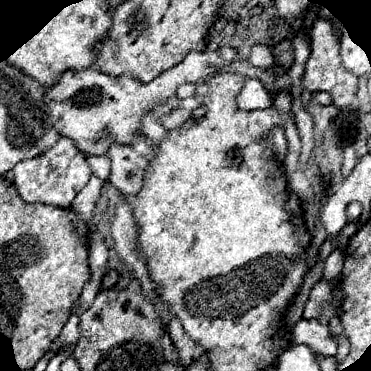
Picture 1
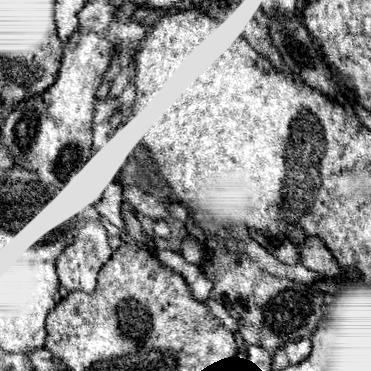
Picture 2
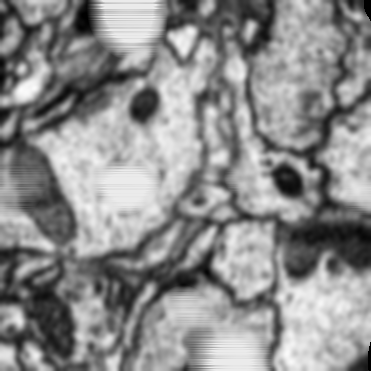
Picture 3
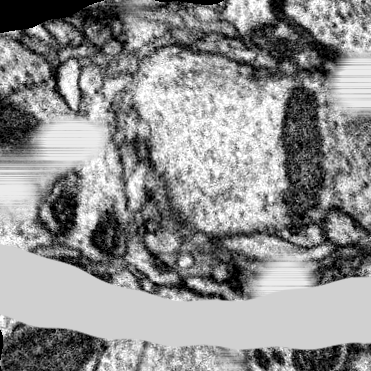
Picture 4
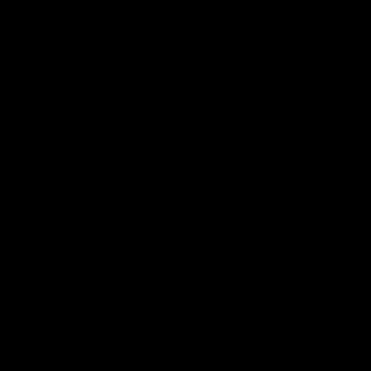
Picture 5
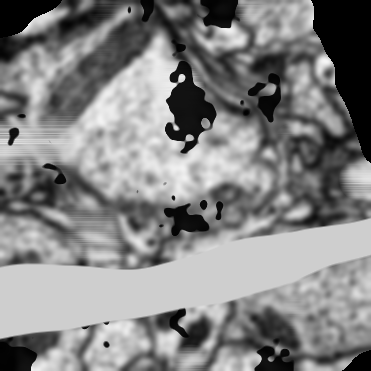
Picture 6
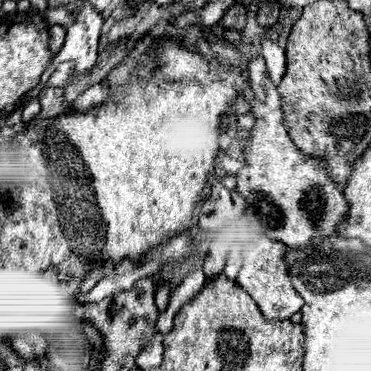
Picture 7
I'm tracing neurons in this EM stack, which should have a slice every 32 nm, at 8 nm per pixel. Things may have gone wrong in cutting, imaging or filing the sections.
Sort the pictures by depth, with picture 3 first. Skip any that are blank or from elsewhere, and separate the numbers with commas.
3, 1, 6, 7, 4, 2

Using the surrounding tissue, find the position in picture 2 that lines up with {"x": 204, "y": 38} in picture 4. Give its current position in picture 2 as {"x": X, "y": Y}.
{"x": 225, "y": 10}

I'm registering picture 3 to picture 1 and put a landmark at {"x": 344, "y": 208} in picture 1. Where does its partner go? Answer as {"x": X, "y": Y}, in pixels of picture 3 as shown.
{"x": 27, "y": 75}

